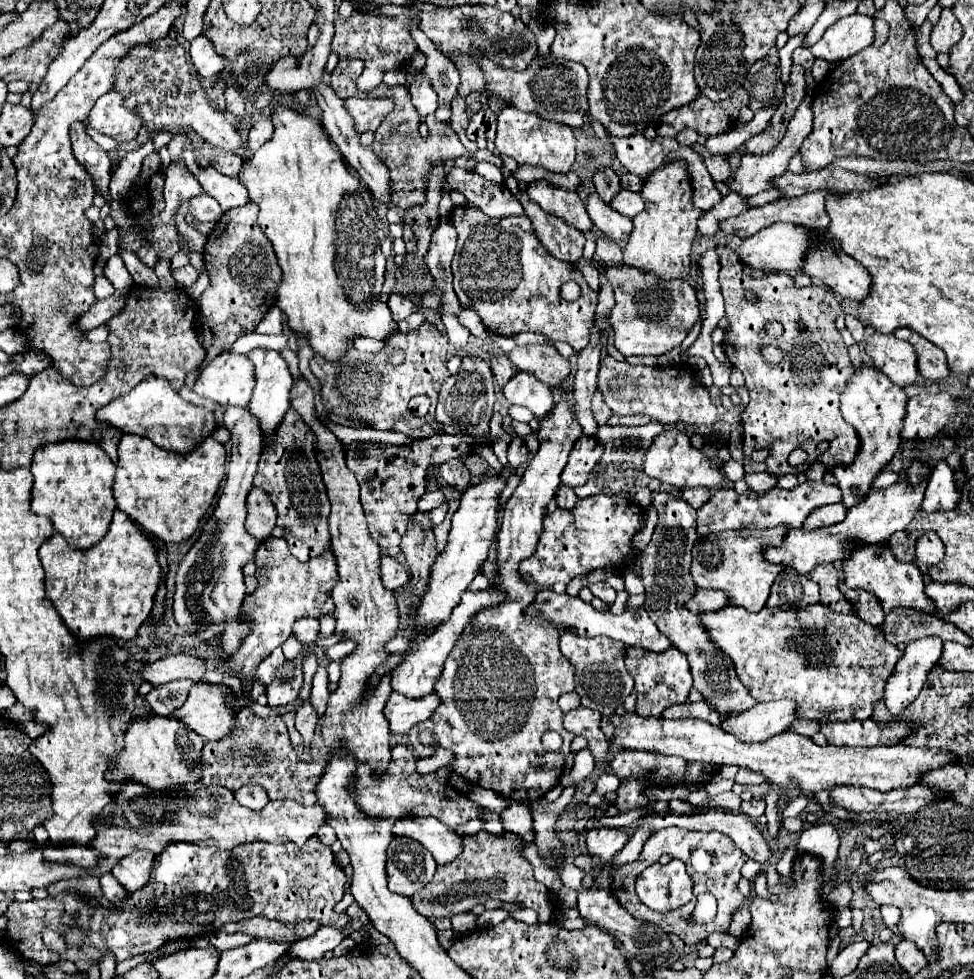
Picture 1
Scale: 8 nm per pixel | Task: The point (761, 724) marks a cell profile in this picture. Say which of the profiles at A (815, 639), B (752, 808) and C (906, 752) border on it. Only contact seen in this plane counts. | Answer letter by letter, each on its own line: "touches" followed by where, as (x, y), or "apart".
A: touches (782, 698)
B: apart
C: touches (746, 741)

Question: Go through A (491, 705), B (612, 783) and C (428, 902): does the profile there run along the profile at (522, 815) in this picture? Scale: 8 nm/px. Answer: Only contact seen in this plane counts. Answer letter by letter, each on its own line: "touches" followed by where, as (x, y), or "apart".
A: touches (519, 802)
B: apart
C: touches (517, 835)

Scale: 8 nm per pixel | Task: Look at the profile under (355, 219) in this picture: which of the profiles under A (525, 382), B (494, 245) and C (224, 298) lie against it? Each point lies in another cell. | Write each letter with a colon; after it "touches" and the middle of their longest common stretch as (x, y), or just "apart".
A: apart
B: apart
C: touches (273, 249)

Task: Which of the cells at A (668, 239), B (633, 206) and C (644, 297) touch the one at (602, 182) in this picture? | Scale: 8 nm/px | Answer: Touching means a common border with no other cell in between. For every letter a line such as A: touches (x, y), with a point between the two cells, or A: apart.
A: apart
B: touches (614, 195)
C: apart

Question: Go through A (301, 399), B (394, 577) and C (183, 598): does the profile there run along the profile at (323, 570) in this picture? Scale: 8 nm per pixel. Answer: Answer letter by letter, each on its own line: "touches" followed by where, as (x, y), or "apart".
A: touches (337, 577)
B: apart
C: touches (250, 626)

